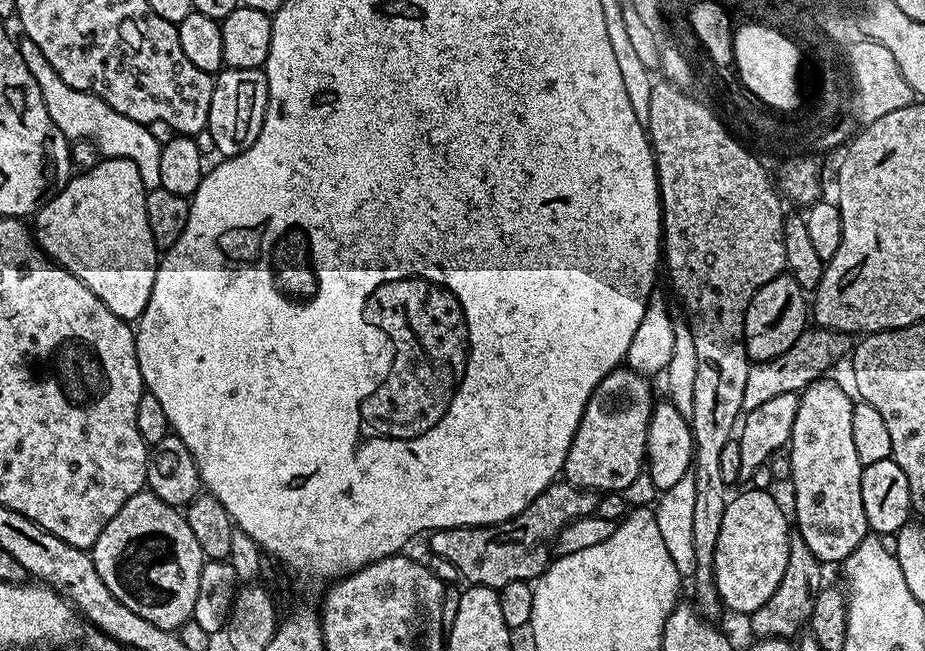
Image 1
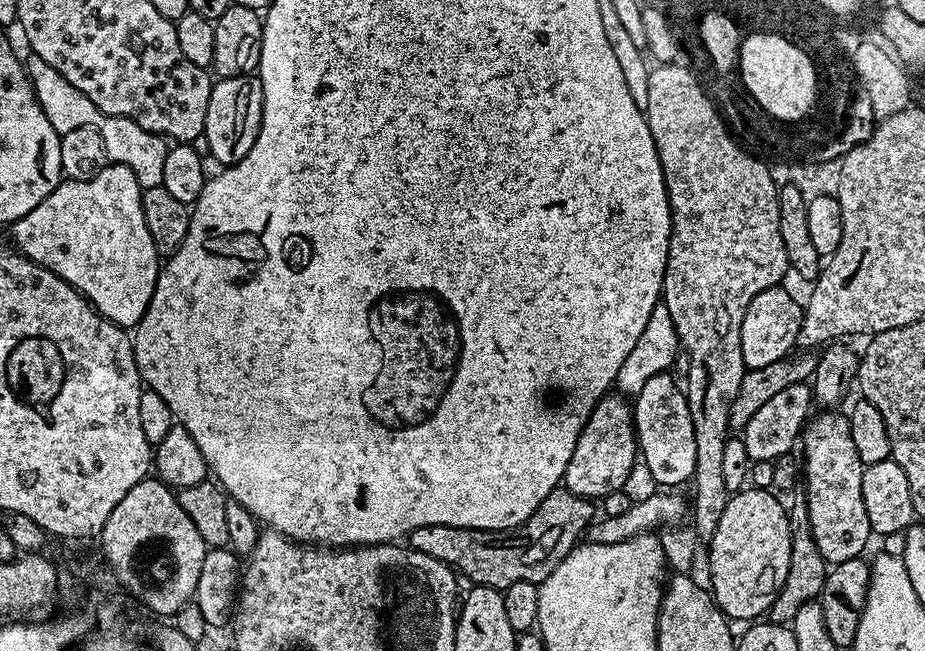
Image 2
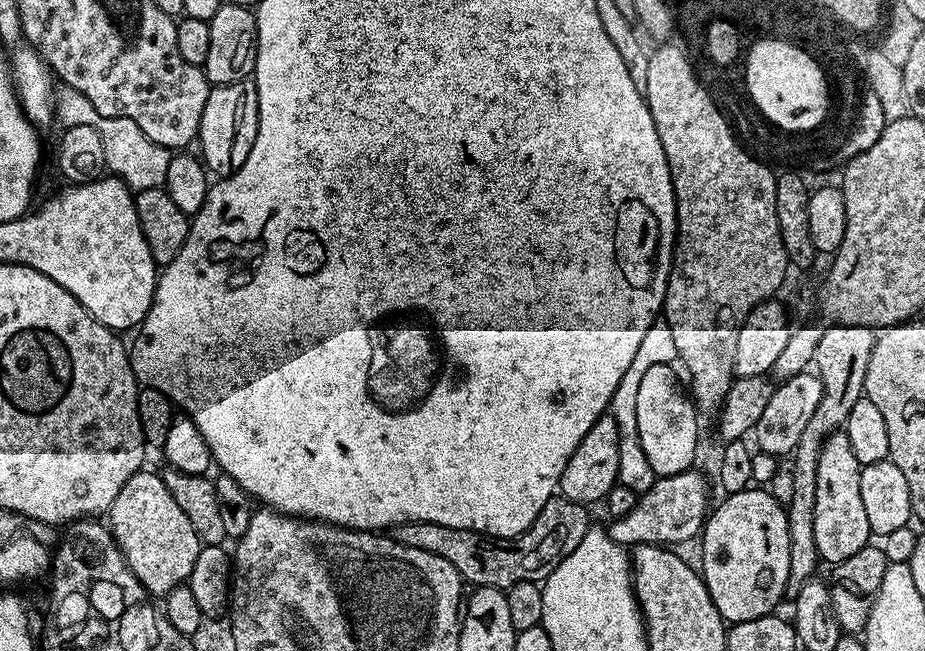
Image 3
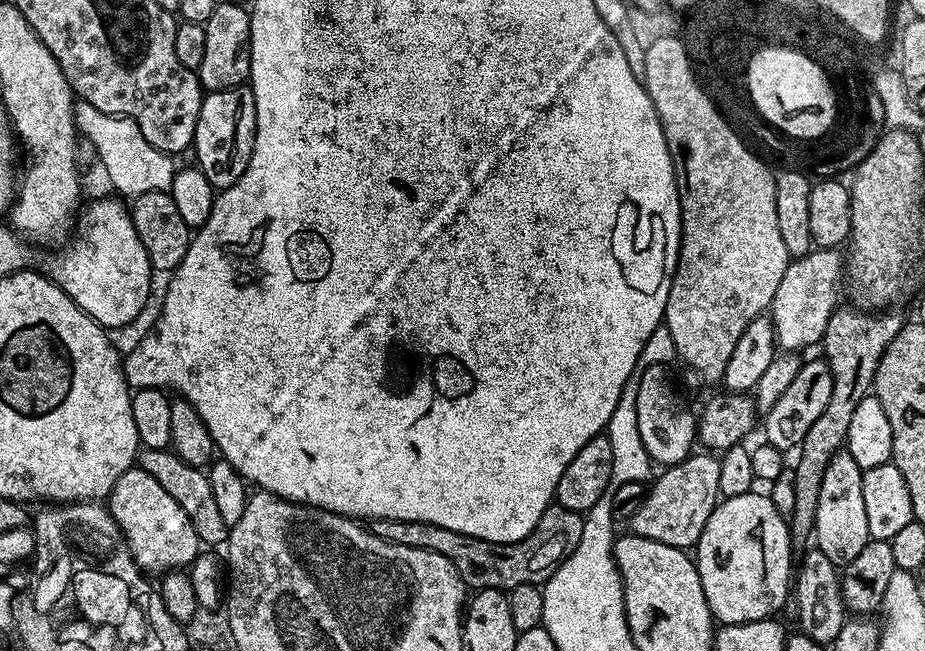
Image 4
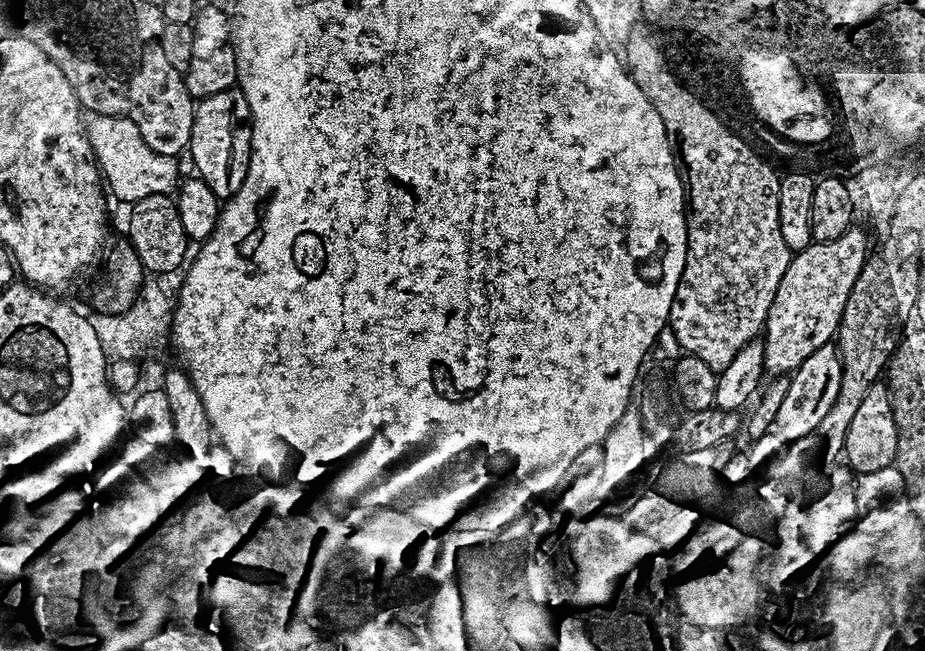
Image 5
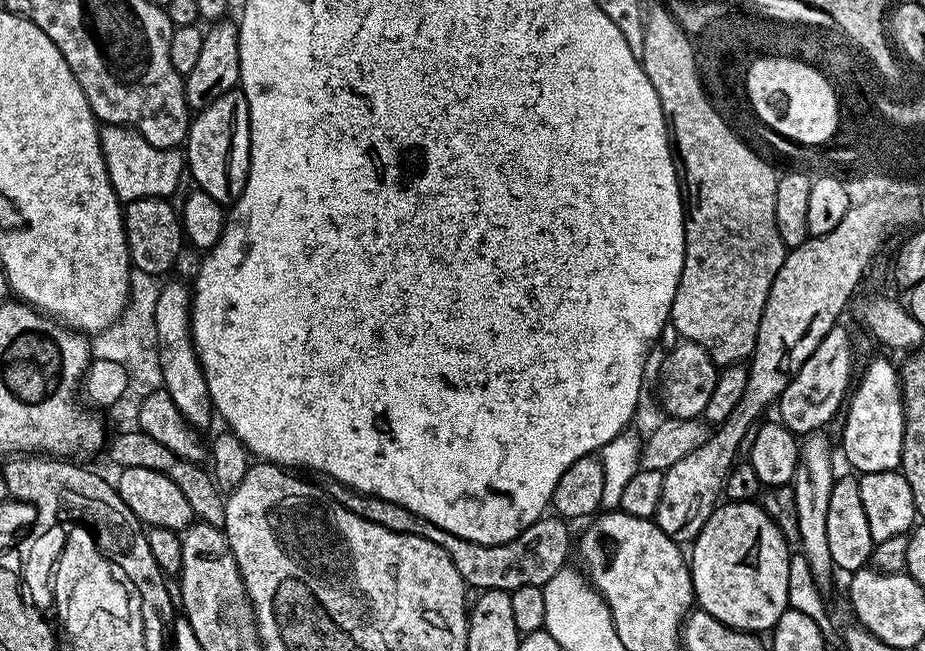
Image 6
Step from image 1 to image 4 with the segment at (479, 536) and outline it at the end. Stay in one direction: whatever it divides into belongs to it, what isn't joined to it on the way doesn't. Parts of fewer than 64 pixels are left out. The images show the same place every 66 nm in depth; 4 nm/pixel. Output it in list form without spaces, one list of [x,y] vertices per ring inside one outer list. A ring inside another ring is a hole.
[[[549,506],[538,518],[534,530],[518,542],[495,544],[467,536],[442,526],[434,526],[417,520],[374,520],[370,530],[378,538],[398,546],[414,546],[418,550],[434,550],[442,554],[458,570],[460,579],[469,589],[499,588],[509,590],[523,583],[543,585],[545,580],[556,573],[556,567],[578,546],[582,538],[585,517],[574,510]]]

